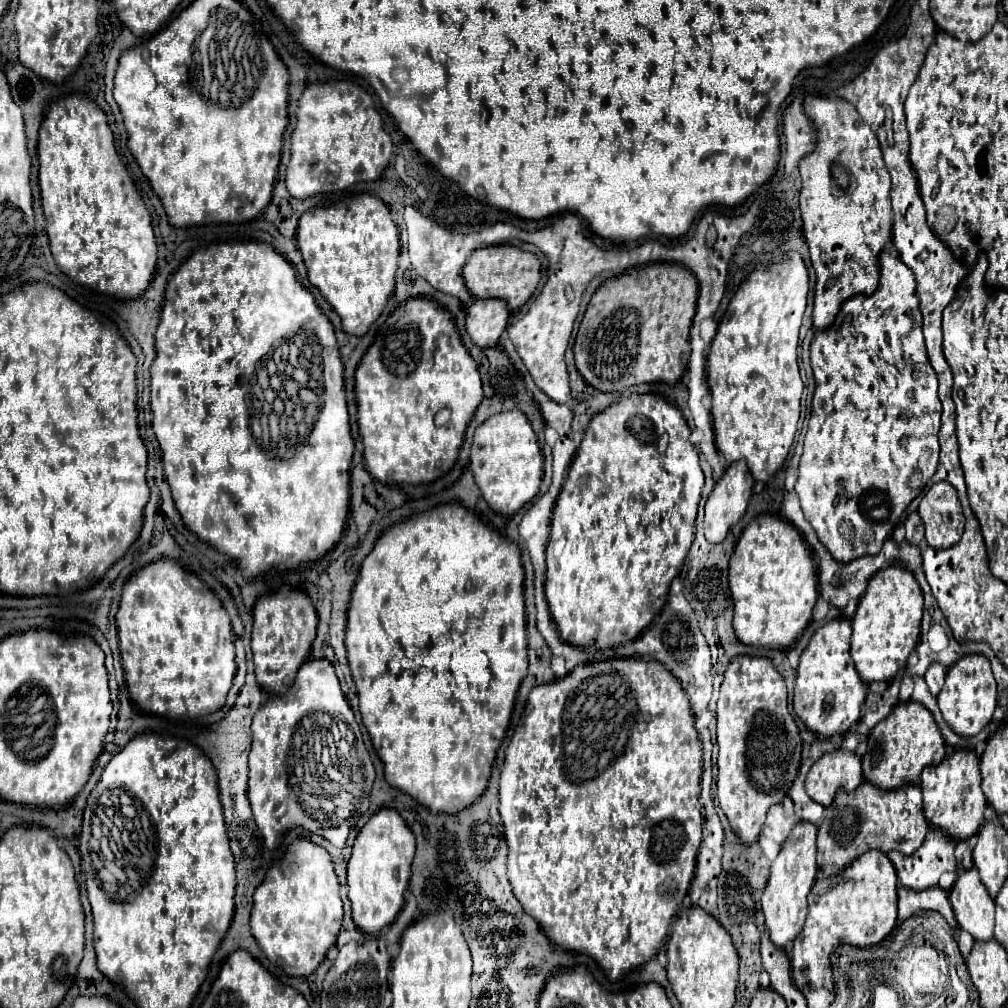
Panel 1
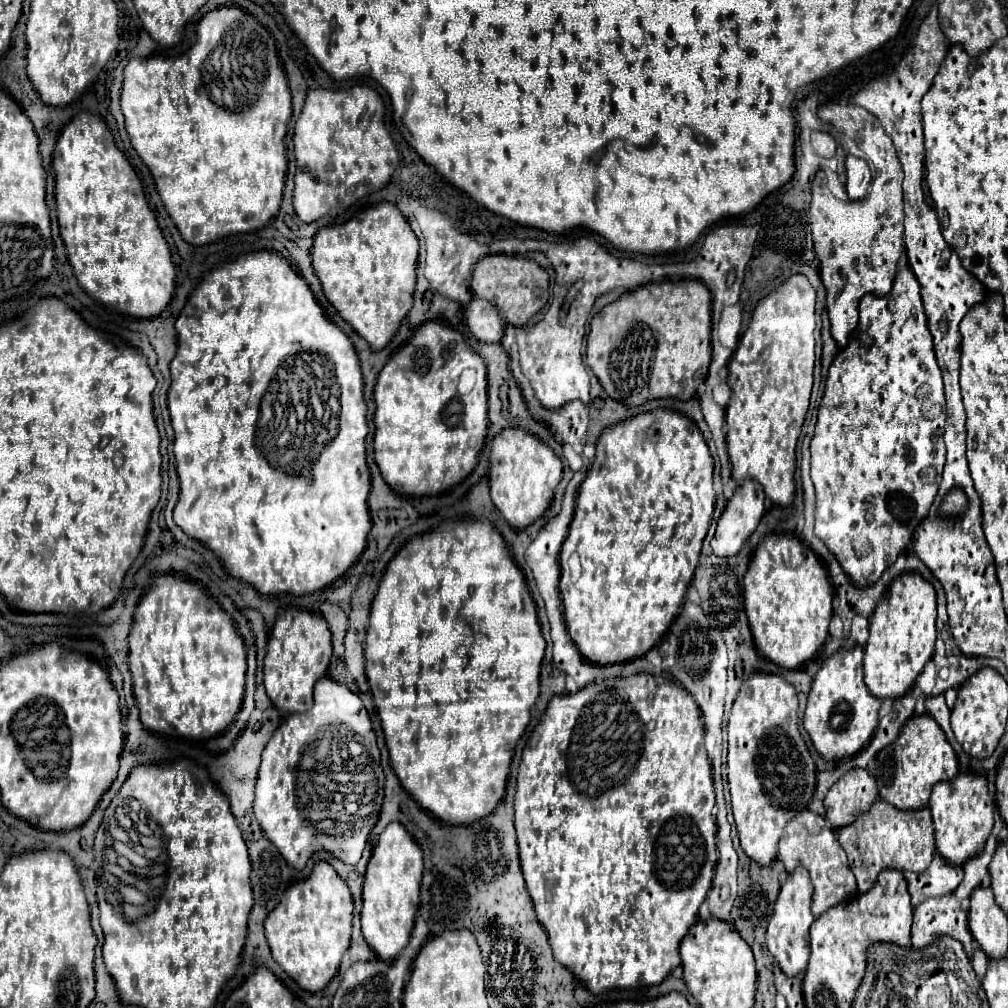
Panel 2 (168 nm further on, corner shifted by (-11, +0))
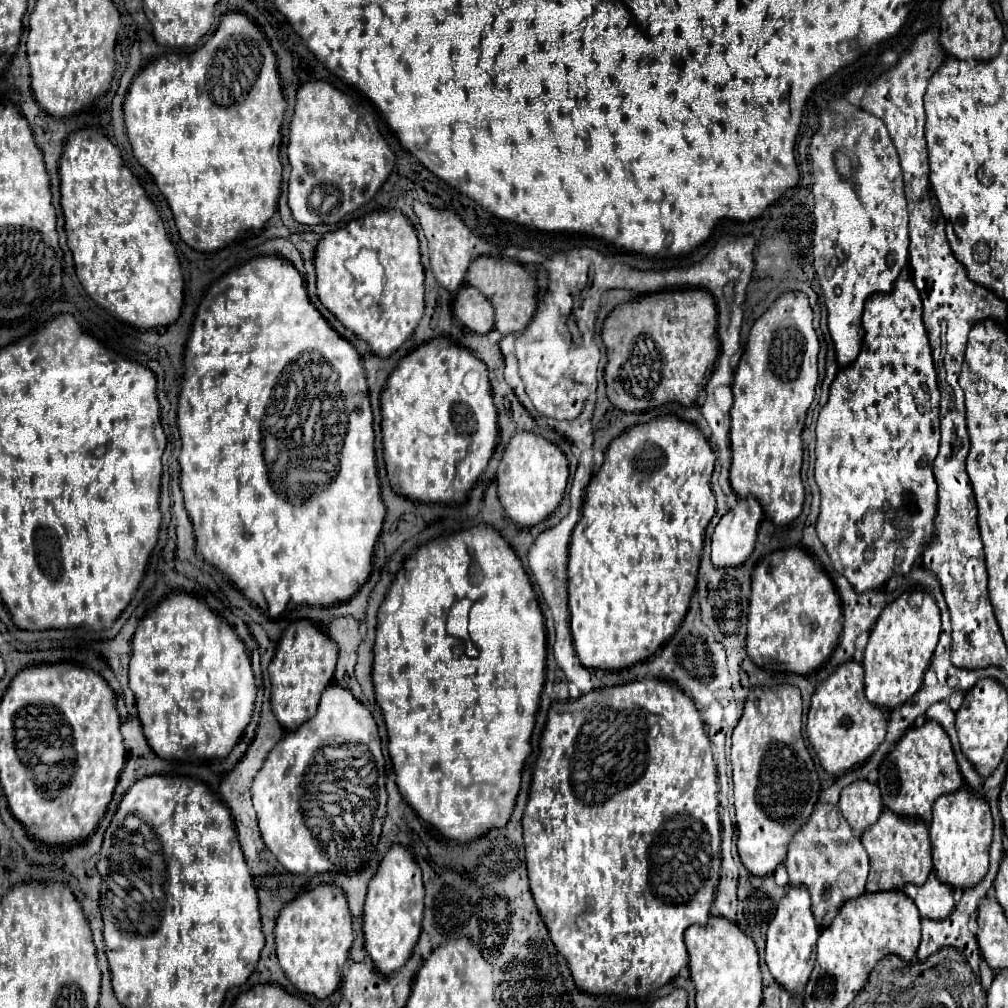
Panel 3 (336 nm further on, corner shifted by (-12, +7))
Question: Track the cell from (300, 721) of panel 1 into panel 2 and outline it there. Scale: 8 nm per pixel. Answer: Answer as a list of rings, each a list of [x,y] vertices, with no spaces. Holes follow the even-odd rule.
[[[320,678],[314,686],[314,706],[306,714],[288,716],[262,754],[254,798],[254,816],[262,832],[296,870],[304,870],[310,856],[320,850],[354,866],[362,856],[370,830],[378,822],[382,798],[384,772],[380,766],[380,750],[362,700],[332,678]]]

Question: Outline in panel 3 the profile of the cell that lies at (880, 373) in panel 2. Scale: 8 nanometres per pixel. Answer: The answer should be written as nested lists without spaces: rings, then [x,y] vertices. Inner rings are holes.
[[[903,269],[897,277],[891,293],[873,293],[865,301],[863,311],[863,345],[857,355],[857,359],[851,363],[851,367],[841,367],[837,371],[837,377],[831,383],[829,389],[829,401],[823,405],[819,419],[817,419],[817,447],[815,447],[815,481],[821,489],[821,513],[817,519],[817,535],[821,543],[825,545],[833,567],[853,585],[855,591],[863,593],[875,587],[883,587],[893,575],[905,575],[909,573],[911,565],[919,559],[919,551],[923,551],[923,543],[931,539],[931,519],[935,515],[935,495],[937,495],[937,483],[933,477],[933,461],[939,451],[939,389],[937,389],[937,371],[931,357],[931,347],[927,339],[927,329],[923,325],[923,307],[921,307],[921,295],[911,279],[909,269]]]

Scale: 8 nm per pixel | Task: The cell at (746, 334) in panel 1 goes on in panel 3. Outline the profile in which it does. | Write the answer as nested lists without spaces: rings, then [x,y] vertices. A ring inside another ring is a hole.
[[[785,291],[781,293],[771,305],[769,309],[753,323],[751,331],[749,331],[749,339],[747,339],[747,345],[745,345],[745,351],[739,359],[739,365],[735,369],[735,379],[733,379],[733,407],[731,407],[731,475],[729,475],[729,481],[731,481],[731,487],[735,489],[735,493],[739,497],[747,497],[747,495],[753,495],[759,499],[763,511],[767,513],[767,517],[773,519],[775,525],[785,525],[793,519],[799,517],[801,509],[803,509],[803,499],[805,499],[805,489],[803,489],[803,483],[801,483],[801,463],[803,463],[803,441],[801,441],[801,431],[803,431],[803,425],[805,425],[805,415],[807,415],[807,409],[809,405],[813,403],[813,395],[815,395],[815,385],[817,385],[817,353],[819,353],[819,339],[817,339],[817,333],[811,325],[813,321],[813,311],[811,311],[811,305],[809,305],[809,299],[805,293],[801,291]]]

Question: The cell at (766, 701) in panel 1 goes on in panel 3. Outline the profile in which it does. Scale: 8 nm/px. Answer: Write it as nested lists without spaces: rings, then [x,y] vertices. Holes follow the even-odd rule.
[[[793,685],[757,687],[751,697],[745,699],[743,715],[731,737],[731,763],[733,763],[733,785],[735,785],[735,813],[739,827],[737,851],[743,865],[753,875],[769,875],[787,857],[787,845],[791,835],[803,825],[819,797],[819,777],[813,759],[801,737],[801,693]]]

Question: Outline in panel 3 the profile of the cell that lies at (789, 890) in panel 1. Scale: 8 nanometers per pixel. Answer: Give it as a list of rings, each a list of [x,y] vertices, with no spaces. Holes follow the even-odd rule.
[[[789,885],[785,897],[779,901],[777,913],[767,929],[767,953],[765,963],[777,983],[787,989],[789,993],[797,993],[801,987],[805,987],[813,961],[815,961],[815,945],[819,939],[819,929],[815,925],[813,913],[811,913],[811,895],[807,887],[803,885]]]

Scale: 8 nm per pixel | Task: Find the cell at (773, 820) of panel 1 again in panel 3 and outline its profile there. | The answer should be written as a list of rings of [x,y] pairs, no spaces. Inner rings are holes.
[[[815,805],[807,823],[793,835],[785,859],[791,885],[807,885],[811,893],[811,911],[817,927],[823,929],[835,917],[835,911],[847,901],[865,893],[869,859],[859,843],[859,833],[847,827],[835,805]]]

